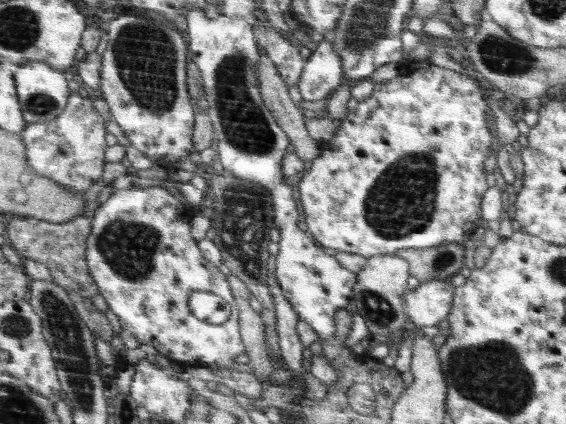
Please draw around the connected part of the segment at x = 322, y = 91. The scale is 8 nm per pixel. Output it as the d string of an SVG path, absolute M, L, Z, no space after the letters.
M323 39L305 61L297 87L306 101L326 99L342 83L342 62L330 40Z

